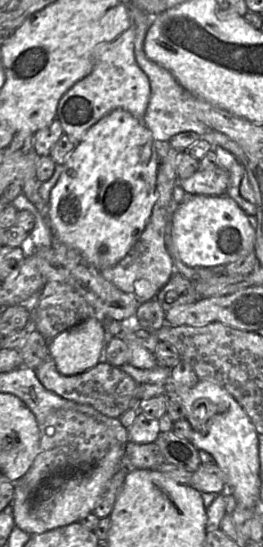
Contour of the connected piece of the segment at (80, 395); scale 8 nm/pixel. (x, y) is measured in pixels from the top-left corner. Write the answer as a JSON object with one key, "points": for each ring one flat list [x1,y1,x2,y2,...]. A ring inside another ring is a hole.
{"points":[[48,353,35,372,47,390,62,398,89,405,111,418,118,418,126,410,137,409,139,405,140,400,136,397,136,389,139,384,130,375,107,362,99,362,93,368,80,374,65,376,58,372,53,358]]}

